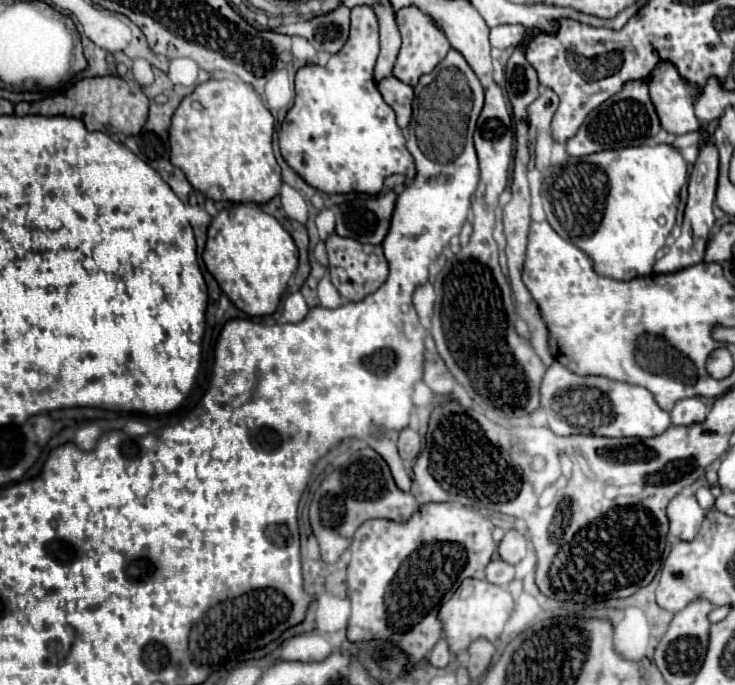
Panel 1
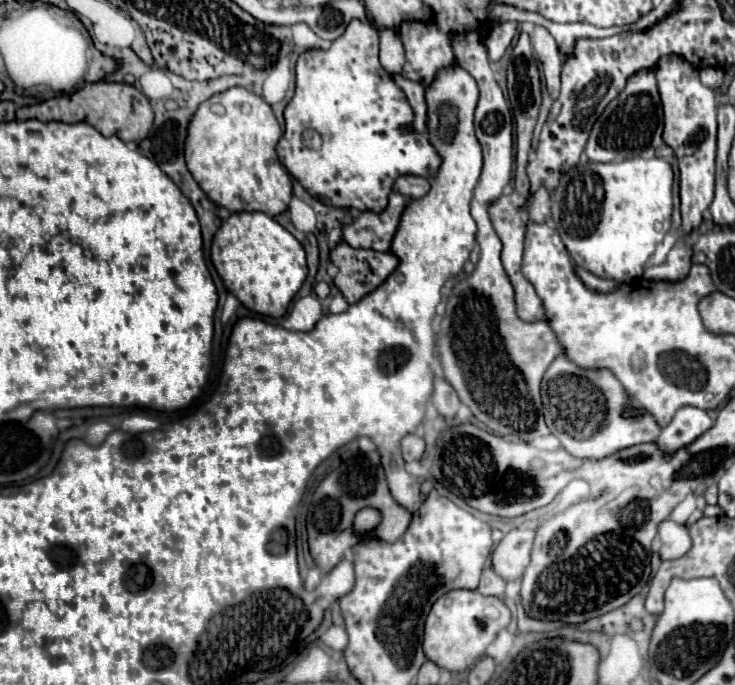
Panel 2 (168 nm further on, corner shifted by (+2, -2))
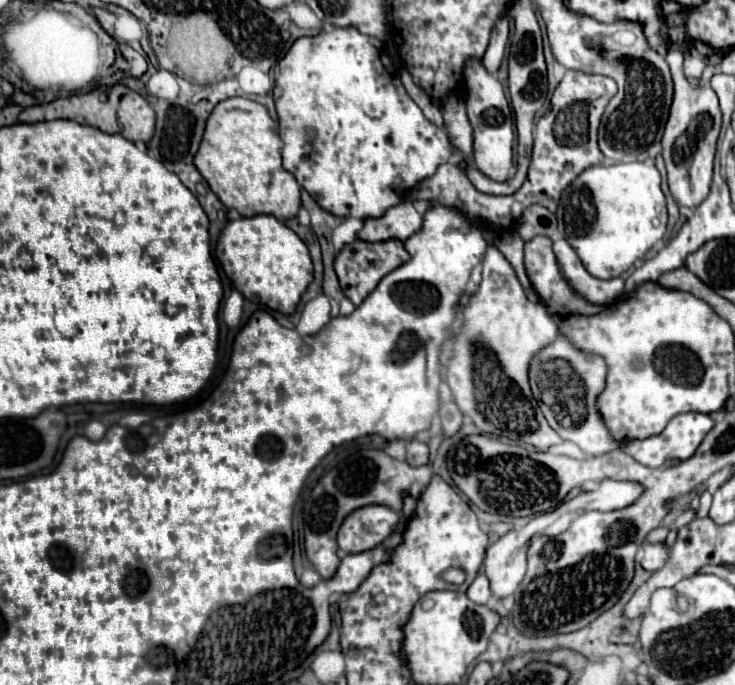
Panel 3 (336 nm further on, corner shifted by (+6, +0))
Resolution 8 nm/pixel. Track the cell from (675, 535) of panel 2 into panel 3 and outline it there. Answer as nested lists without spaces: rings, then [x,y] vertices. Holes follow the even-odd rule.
[[[645,544],[643,552],[645,554],[643,554],[643,560],[641,560],[641,566],[649,572],[659,570],[669,558],[669,548],[665,548],[663,544]]]

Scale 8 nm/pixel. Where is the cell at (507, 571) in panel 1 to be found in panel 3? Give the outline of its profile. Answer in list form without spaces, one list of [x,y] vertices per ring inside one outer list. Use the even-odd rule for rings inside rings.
[[[479,574],[473,584],[467,590],[467,596],[475,602],[475,604],[487,604],[487,600],[491,598],[491,590],[489,590],[489,580],[485,574]]]

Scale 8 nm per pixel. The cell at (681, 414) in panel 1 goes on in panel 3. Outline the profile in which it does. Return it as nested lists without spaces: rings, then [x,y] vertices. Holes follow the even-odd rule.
[[[687,412],[687,414],[679,414],[675,416],[667,428],[657,434],[657,436],[651,436],[647,440],[631,440],[627,444],[623,444],[621,448],[631,454],[637,462],[645,464],[645,466],[651,466],[651,468],[661,468],[665,464],[665,460],[669,458],[681,458],[681,460],[687,460],[695,454],[697,446],[703,442],[705,434],[713,428],[713,420],[707,416],[707,414],[699,414],[699,412]]]

